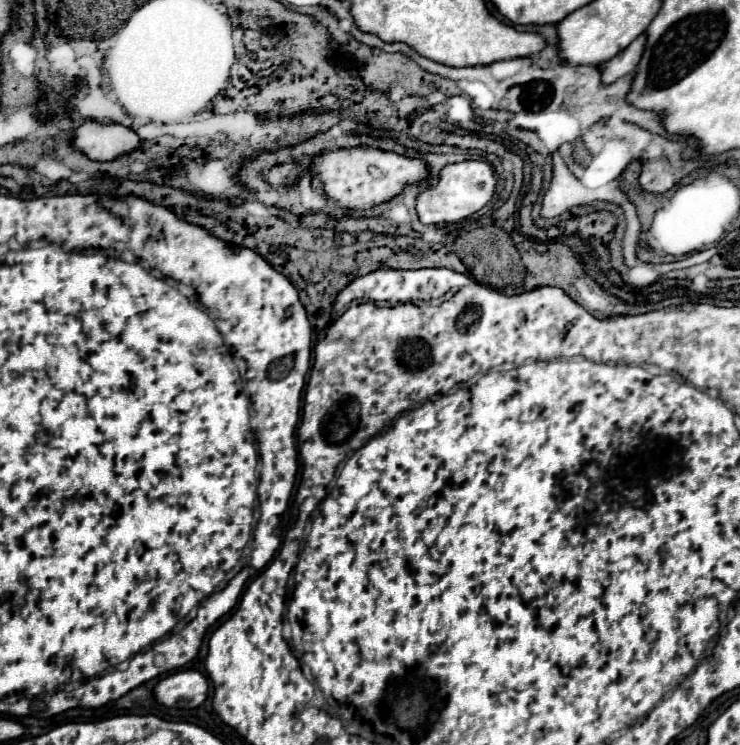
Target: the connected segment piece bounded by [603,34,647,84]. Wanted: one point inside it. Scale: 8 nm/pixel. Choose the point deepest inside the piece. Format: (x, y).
(625, 62)

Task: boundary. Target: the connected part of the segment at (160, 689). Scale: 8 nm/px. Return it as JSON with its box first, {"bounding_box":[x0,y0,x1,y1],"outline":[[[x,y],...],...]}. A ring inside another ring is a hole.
{"bounding_box":[153,670,209,708],"outline":[[[181,670],[165,676],[153,688],[159,704],[169,708],[197,708],[205,702],[209,690],[207,678],[197,670]]]}

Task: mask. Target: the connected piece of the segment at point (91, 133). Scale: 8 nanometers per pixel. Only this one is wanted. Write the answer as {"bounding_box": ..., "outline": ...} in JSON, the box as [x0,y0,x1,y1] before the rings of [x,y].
{"bounding_box":[73,120,139,162],"outline":[[[87,120],[77,128],[73,146],[91,160],[105,162],[137,148],[139,138],[123,124],[99,124],[95,120]]]}

